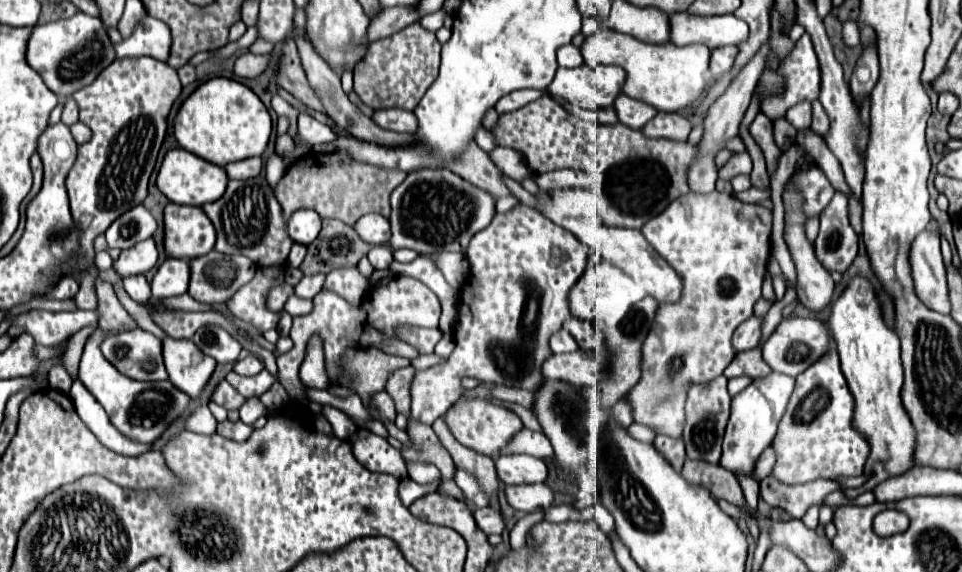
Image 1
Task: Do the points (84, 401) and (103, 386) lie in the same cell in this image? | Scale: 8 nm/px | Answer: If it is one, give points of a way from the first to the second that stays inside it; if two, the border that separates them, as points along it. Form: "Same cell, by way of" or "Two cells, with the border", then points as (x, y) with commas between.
Two cells, with the border (78, 378), (91, 392), (91, 395), (103, 406), (103, 409), (110, 417), (111, 423), (123, 435), (141, 443), (152, 444)

